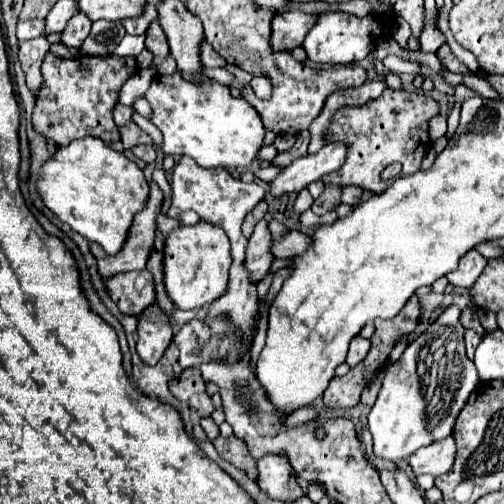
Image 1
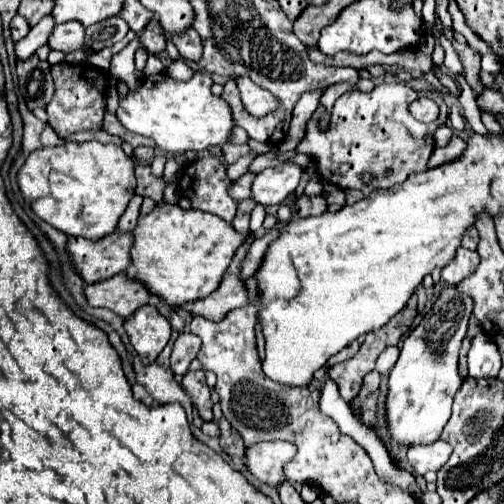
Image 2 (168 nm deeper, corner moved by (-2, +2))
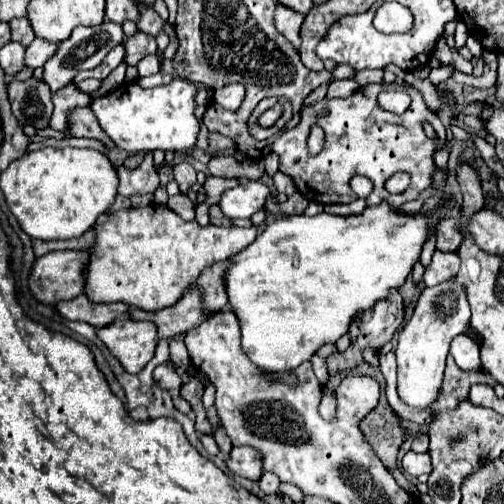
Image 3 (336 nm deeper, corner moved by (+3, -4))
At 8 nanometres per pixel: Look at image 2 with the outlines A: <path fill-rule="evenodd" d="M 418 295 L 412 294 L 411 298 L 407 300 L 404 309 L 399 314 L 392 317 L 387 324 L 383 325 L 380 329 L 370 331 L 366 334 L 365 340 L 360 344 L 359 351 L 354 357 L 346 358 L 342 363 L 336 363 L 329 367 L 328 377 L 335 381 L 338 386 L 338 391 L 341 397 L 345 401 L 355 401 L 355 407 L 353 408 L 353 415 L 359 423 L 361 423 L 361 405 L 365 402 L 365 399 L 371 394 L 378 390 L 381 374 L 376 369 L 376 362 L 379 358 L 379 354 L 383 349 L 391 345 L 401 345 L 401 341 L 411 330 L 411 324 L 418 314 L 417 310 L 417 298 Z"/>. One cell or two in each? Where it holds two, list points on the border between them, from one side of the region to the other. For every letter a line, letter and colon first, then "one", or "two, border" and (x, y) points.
A: two, border (375, 369), (371, 370), (362, 379), (360, 388), (353, 399)

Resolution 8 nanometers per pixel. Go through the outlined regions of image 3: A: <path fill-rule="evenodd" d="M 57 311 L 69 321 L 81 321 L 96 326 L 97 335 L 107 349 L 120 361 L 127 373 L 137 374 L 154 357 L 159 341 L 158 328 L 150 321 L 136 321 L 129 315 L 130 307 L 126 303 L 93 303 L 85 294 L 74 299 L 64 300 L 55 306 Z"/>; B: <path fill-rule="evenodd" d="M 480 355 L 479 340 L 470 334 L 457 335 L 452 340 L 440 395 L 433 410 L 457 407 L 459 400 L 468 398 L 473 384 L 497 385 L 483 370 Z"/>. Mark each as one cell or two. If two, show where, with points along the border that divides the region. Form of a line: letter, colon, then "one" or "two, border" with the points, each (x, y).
A: two, border (128, 314), (122, 314), (106, 326), (98, 328)
B: two, border (449, 356), (463, 370), (475, 372), (482, 370)

